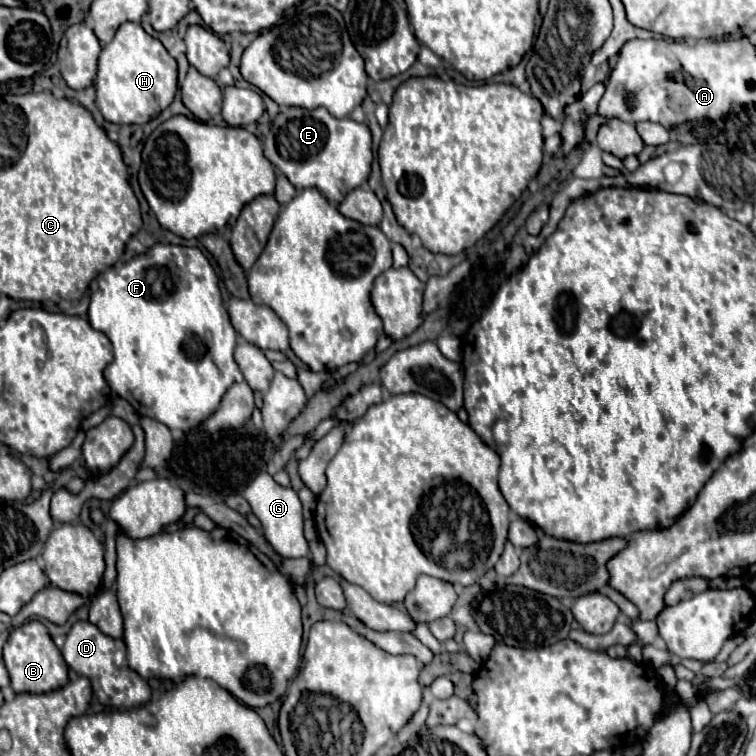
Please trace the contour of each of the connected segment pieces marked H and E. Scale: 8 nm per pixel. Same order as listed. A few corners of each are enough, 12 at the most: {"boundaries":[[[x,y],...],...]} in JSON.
{"boundaries":[[[124,22],[94,88],[108,122],[146,124],[176,96],[176,60]],[[284,108],[264,154],[338,204],[368,180],[372,134],[326,108]]]}

